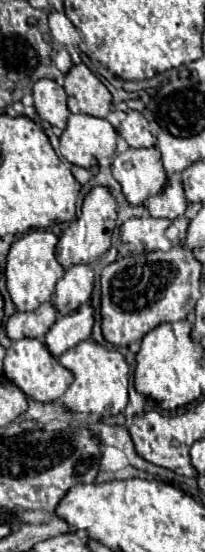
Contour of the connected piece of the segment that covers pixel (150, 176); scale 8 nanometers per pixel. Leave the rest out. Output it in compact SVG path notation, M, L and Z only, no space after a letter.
M128 148L126 152L118 152L112 160L112 176L120 182L122 194L130 206L144 204L168 184L156 148Z

